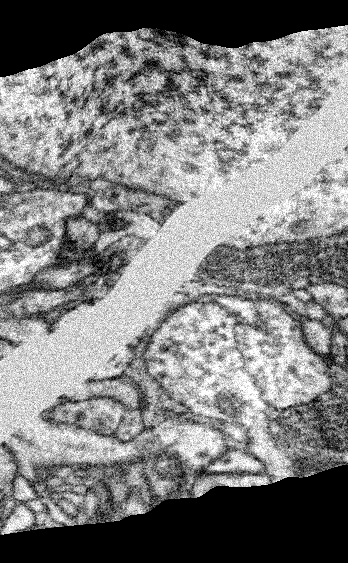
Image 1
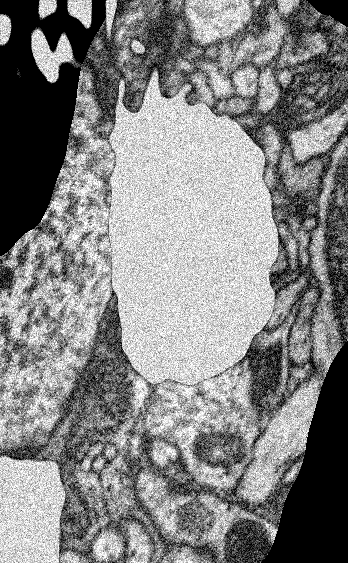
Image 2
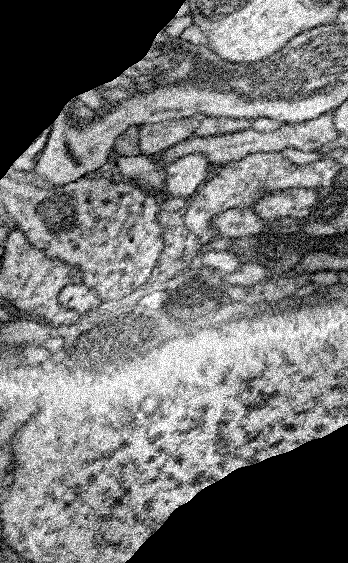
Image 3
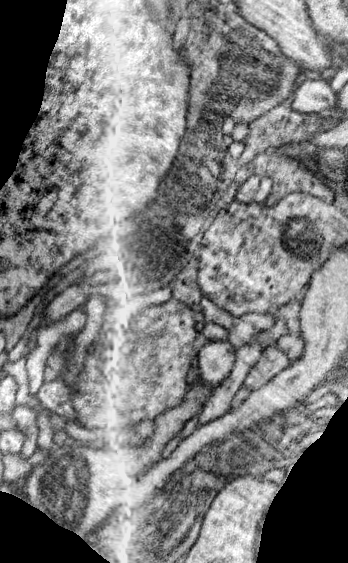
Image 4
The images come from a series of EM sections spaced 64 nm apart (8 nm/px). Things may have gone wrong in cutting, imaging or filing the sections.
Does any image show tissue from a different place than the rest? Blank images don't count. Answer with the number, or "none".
none

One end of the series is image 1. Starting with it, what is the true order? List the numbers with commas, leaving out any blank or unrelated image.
1, 3, 4, 2

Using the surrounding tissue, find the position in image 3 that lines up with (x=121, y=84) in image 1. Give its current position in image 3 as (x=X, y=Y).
(x=226, y=408)

